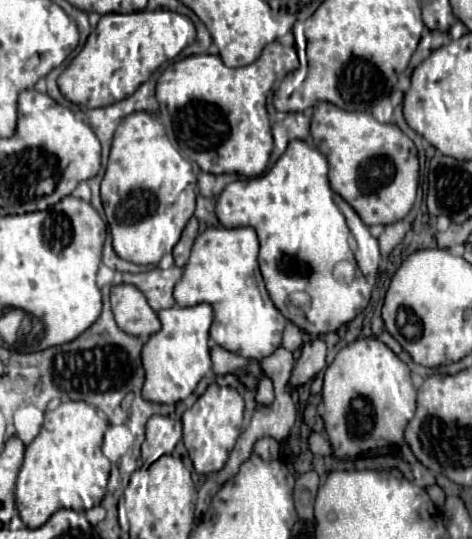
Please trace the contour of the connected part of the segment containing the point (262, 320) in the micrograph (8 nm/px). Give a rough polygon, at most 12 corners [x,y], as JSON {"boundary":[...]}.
{"boundary":[[254,228],[198,234],[174,288],[210,338],[262,360],[286,318],[258,292]]}

